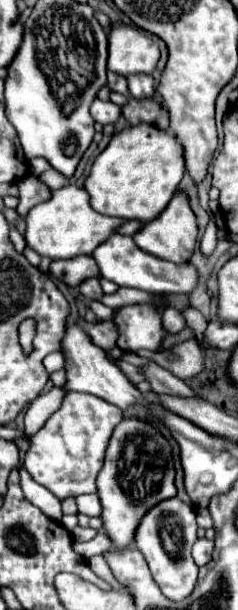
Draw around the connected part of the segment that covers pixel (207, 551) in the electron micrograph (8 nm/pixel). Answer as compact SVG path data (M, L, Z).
M203 537L203 539L195 541L195 545L193 545L193 559L195 559L195 563L199 567L211 561L211 553L213 553L213 541L211 539Z

